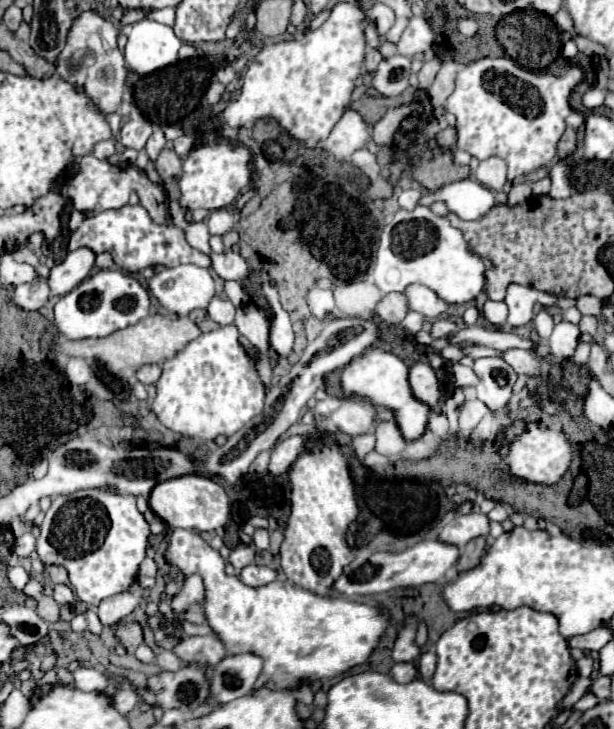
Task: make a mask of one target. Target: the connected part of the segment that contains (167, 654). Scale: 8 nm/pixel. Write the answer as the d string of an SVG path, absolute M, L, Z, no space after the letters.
M162 649L162 651L156 655L156 665L162 667L164 671L178 671L180 665L182 665L182 661L174 655L174 651Z

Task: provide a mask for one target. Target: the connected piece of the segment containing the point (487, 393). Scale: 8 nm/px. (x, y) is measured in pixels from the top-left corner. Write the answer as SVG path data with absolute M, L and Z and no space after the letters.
M498 357L474 359L472 369L480 379L476 385L478 399L484 401L492 411L498 411L498 415L496 415L496 421L500 423L498 439L502 439L504 429L510 423L504 417L504 411L506 411L508 399L512 397L512 385L516 383L518 375L504 359L498 359Z

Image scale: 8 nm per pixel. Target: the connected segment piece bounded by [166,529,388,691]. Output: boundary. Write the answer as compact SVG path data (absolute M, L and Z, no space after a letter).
M170 531L166 563L180 571L182 581L192 573L204 579L204 617L214 635L224 643L226 653L254 653L264 661L254 691L270 681L280 689L294 689L324 677L336 677L364 663L388 625L388 617L378 607L342 597L320 597L296 589L290 581L248 587L238 575L226 575L220 553L194 531Z

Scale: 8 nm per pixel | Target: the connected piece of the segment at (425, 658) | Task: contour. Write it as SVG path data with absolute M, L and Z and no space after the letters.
M426 651L426 653L420 655L420 659L418 659L418 671L420 671L422 681L426 681L426 683L432 681L432 675L436 671L436 655L432 651Z

